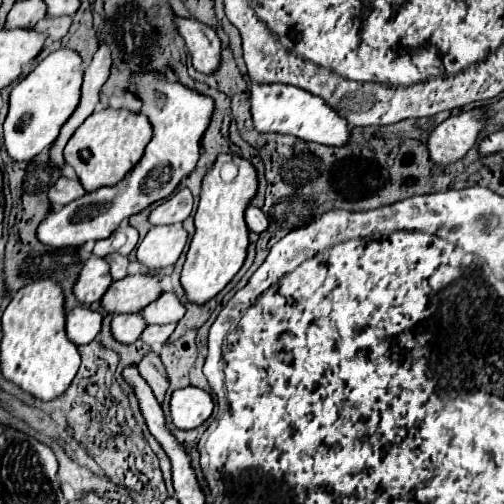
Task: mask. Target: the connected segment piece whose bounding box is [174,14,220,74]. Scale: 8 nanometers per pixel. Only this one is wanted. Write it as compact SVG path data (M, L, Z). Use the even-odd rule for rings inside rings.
M174 14L174 24L178 34L186 40L194 68L206 74L214 72L220 60L220 40L214 28L192 18L180 18L176 14Z

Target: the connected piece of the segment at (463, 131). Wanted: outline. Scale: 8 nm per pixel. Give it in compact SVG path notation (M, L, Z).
M478 108L444 120L428 136L426 148L430 160L440 166L454 164L476 144L478 132L482 128L484 128L482 110Z

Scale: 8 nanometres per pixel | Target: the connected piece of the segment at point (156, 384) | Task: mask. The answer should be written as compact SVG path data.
M150 350L138 364L138 370L142 374L142 378L150 384L150 388L154 390L158 402L164 400L164 394L168 390L168 376L166 376L166 370L162 366L162 360L160 360L160 354Z

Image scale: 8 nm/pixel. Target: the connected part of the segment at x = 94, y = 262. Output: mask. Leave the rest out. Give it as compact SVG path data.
M90 256L80 270L72 292L78 298L78 302L92 304L102 298L102 294L108 290L110 282L112 282L112 278L110 278L106 260L98 258L98 256Z

